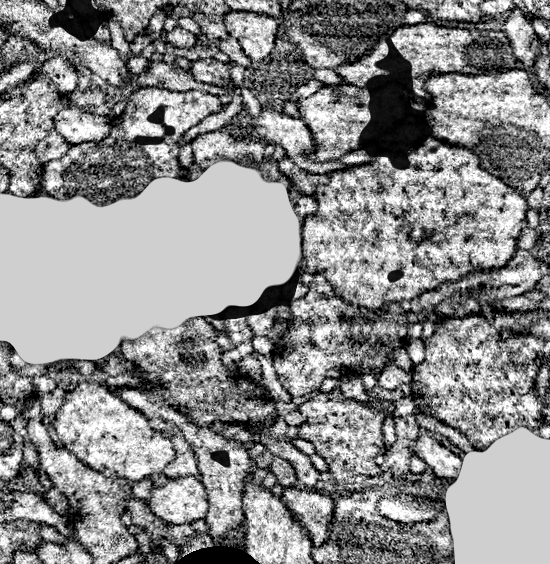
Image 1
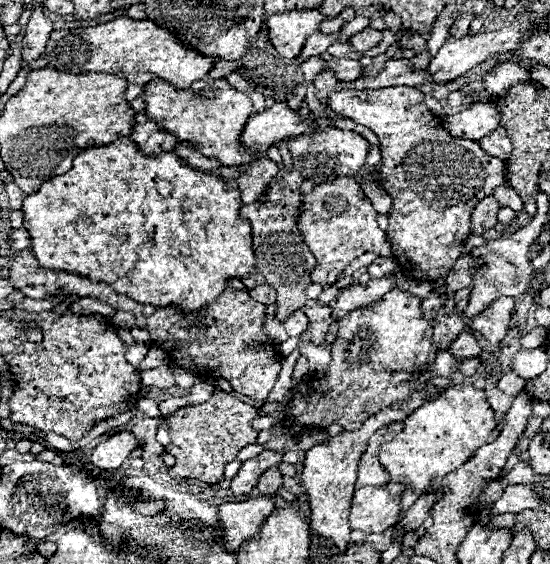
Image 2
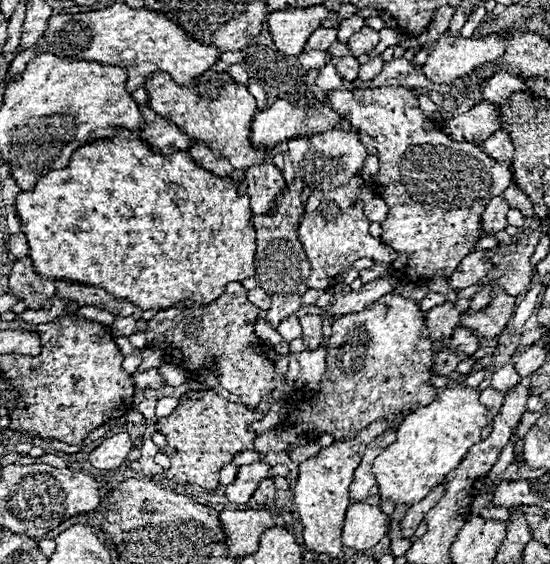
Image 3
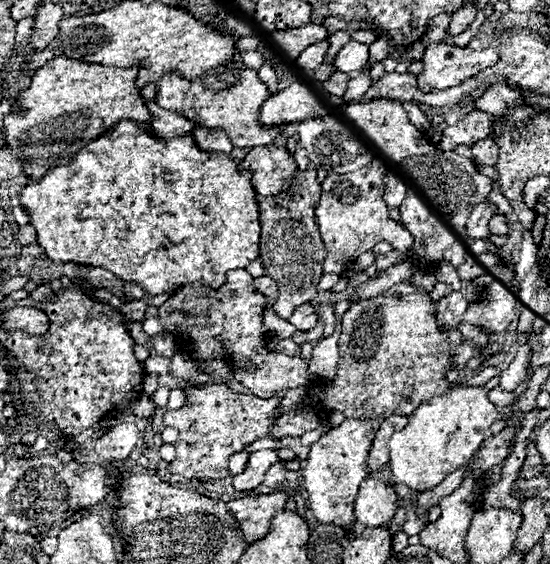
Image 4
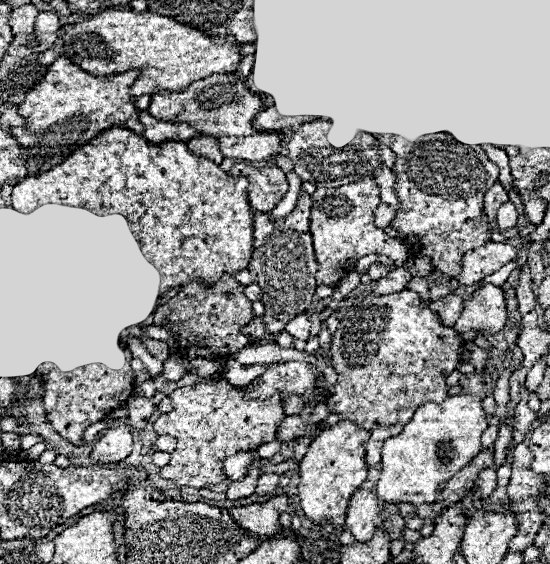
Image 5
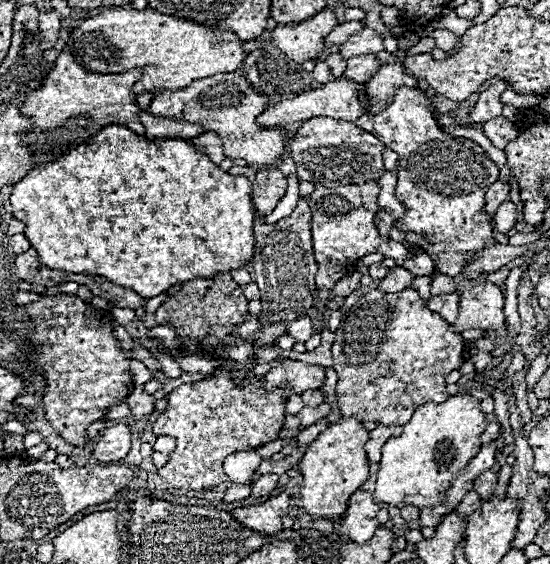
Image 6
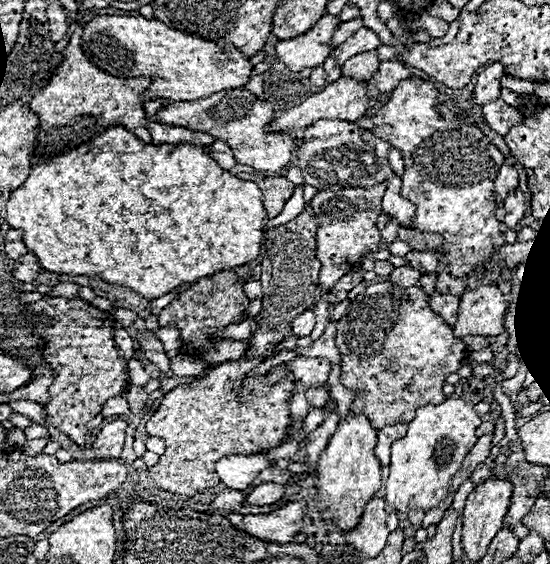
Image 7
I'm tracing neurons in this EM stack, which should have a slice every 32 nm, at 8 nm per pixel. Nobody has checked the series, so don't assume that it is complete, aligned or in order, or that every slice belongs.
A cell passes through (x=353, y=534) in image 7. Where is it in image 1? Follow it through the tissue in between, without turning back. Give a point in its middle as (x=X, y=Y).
(x=181, y=501)

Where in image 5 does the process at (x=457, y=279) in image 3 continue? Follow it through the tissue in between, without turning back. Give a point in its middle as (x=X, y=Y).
(x=478, y=263)

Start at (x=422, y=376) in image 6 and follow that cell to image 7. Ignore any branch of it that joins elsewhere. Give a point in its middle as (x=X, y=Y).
(x=394, y=347)

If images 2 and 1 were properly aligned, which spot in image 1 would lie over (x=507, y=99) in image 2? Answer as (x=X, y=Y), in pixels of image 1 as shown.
(x=50, y=100)

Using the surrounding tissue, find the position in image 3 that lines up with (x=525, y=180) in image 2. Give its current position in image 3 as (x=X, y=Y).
(x=532, y=184)

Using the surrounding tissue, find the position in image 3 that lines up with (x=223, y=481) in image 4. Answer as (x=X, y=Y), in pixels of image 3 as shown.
(x=216, y=491)

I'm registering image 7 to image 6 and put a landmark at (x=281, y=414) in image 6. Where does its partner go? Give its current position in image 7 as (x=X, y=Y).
(x=284, y=416)

